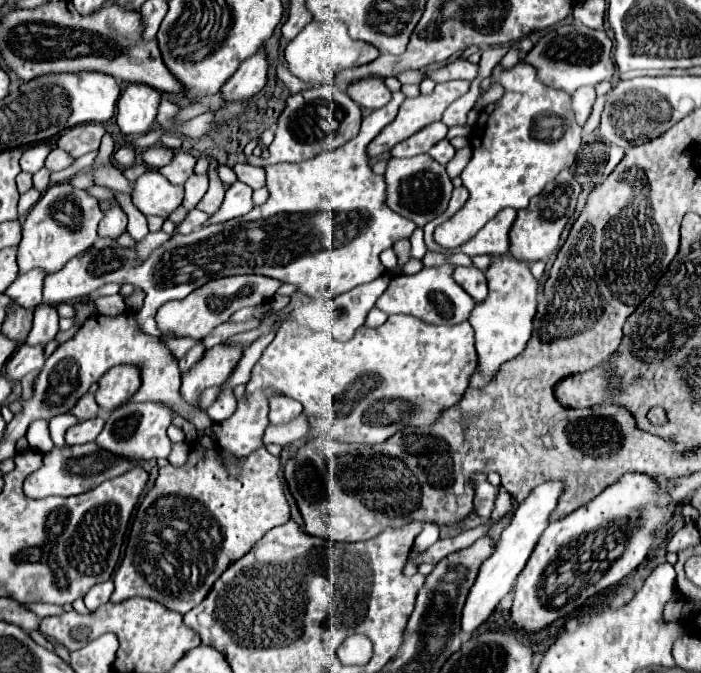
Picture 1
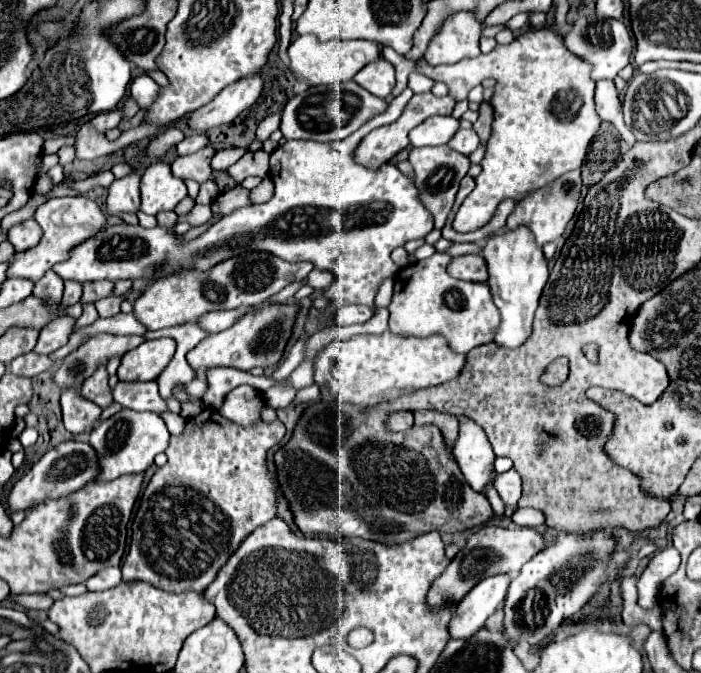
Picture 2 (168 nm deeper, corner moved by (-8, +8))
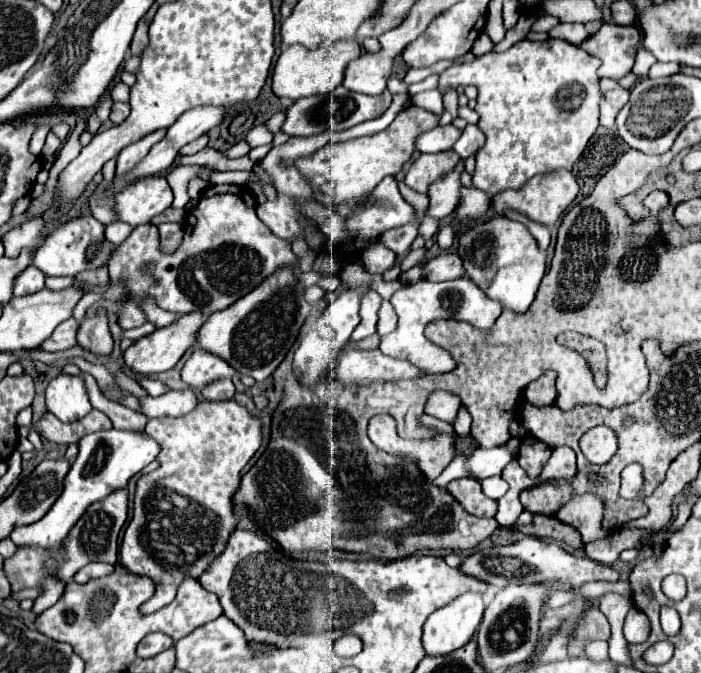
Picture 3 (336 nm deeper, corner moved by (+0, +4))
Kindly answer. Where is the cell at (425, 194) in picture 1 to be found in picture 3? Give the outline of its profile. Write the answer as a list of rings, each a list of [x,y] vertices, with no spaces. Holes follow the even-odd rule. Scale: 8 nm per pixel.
[[[438,152],[438,154],[420,154],[420,158],[408,170],[404,184],[416,192],[426,192],[428,184],[434,182],[438,176],[450,172],[458,164],[458,154]]]

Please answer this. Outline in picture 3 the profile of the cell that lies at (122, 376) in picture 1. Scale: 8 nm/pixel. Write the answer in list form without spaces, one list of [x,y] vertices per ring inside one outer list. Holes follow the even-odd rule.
[[[190,312],[190,314],[182,314],[176,322],[172,322],[170,326],[162,326],[156,328],[150,336],[144,336],[140,340],[136,340],[126,352],[124,352],[124,360],[126,366],[138,374],[160,374],[166,372],[170,368],[176,366],[176,362],[182,358],[182,354],[194,346],[196,342],[196,334],[200,330],[200,326],[204,324],[204,316],[200,312]]]

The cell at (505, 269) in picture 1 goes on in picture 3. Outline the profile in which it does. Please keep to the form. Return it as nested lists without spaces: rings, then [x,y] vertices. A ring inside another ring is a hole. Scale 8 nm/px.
[[[496,214],[490,220],[472,224],[460,236],[458,244],[458,256],[464,260],[464,272],[476,286],[480,286],[490,298],[500,300],[508,310],[528,310],[546,272],[546,254],[538,248],[538,242],[524,224]]]

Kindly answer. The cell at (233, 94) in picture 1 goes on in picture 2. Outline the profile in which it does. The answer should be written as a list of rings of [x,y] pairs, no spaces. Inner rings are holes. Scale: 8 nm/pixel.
[[[254,74],[254,78],[242,78],[242,82],[234,82],[234,86],[226,86],[226,90],[222,90],[222,94],[218,94],[212,102],[208,102],[206,106],[198,108],[188,124],[194,130],[208,130],[220,124],[228,124],[232,122],[242,110],[250,108],[264,86],[264,78],[262,74]]]

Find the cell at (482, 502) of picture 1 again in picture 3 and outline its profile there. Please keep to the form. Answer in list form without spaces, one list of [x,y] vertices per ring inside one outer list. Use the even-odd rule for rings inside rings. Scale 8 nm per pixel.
[[[436,390],[434,396],[430,396],[430,400],[424,406],[424,414],[434,416],[438,420],[446,420],[446,422],[454,422],[458,408],[462,402],[458,402],[456,394],[446,394],[446,390]]]

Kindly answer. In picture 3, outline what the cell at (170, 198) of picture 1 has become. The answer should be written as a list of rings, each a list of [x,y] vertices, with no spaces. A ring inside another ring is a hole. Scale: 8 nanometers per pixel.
[[[150,176],[136,180],[116,194],[114,200],[118,220],[130,226],[140,226],[172,206],[172,190],[164,176]]]

